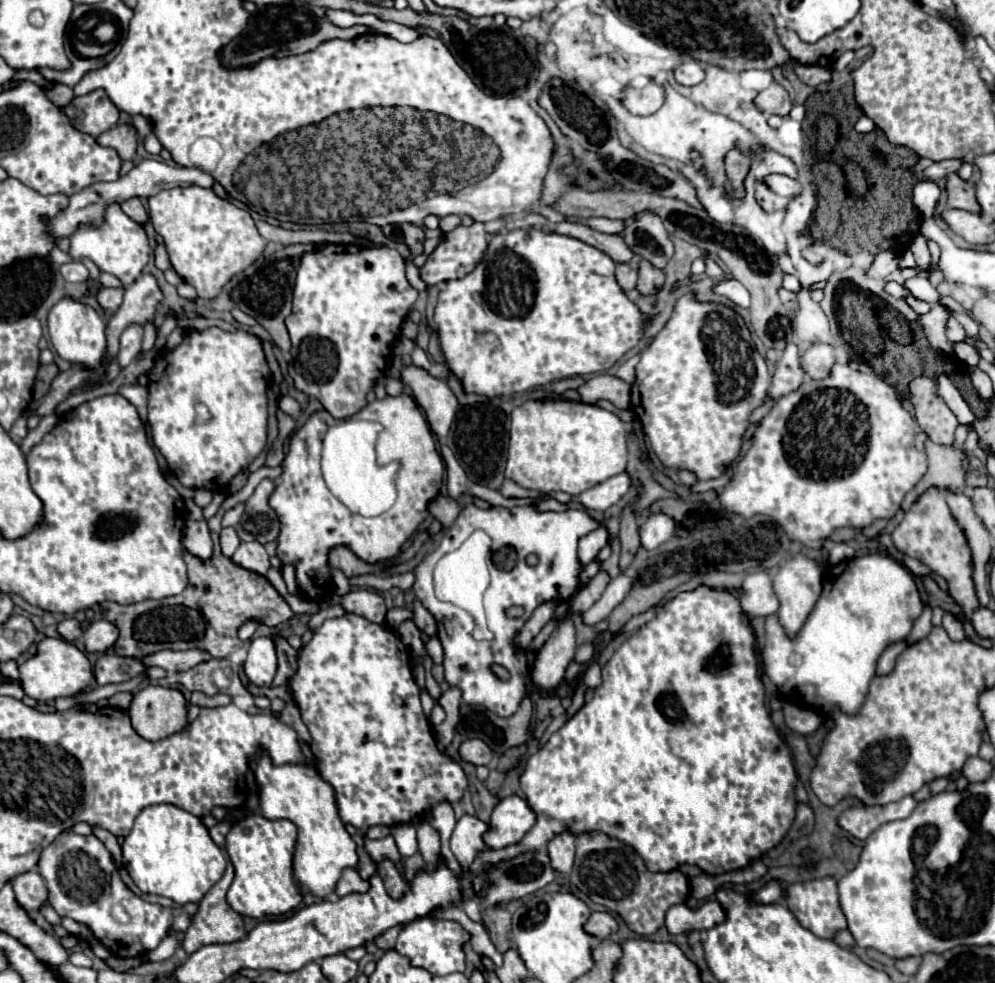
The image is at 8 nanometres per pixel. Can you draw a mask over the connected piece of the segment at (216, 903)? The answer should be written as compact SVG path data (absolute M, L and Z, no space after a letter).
M231 862L227 864L227 870L223 874L223 878L203 896L203 900L199 902L199 910L197 914L193 916L193 922L185 934L185 940L183 940L183 950L187 952L187 956L191 956L195 950L199 950L201 946L207 946L207 944L231 944L231 942L237 942L241 940L247 932L245 932L245 926L243 926L243 916L237 914L233 908L229 908L227 900L225 900L225 892L229 890L233 882L233 866Z

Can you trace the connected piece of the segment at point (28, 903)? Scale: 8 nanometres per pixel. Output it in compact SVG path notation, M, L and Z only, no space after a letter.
M29 870L29 872L15 876L11 880L11 884L15 890L15 900L27 912L39 910L41 904L47 900L47 888L45 888L45 882L37 870Z

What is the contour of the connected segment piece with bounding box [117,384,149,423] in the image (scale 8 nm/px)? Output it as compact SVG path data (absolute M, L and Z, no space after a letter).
M129 384L129 386L121 386L117 390L117 394L121 394L123 398L127 398L137 410L143 423L147 423L147 386L141 384Z

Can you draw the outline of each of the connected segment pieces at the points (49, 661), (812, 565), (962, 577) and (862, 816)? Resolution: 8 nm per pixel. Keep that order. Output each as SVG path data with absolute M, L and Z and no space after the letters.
M45 638L43 642L37 644L37 654L33 656L33 660L27 660L25 664L19 666L19 674L21 674L19 680L25 694L39 702L47 702L47 700L73 696L87 690L93 678L93 666L89 664L87 656L73 644L61 638Z
M793 554L783 566L781 570L775 574L773 578L773 590L779 598L779 622L781 626L787 630L789 636L797 634L799 628L803 626L803 622L807 620L809 612L813 610L819 594L821 594L821 570L819 564L803 554Z
M929 488L919 496L919 500L911 506L911 510L905 512L903 522L893 530L891 538L899 552L921 560L935 574L943 576L949 582L949 594L963 608L965 614L971 614L979 608L975 584L971 578L971 548L967 544L967 536L953 518L945 502L945 496L939 488Z
M913 796L901 798L899 802L889 802L887 806L853 806L839 816L837 824L849 836L857 840L865 840L881 824L907 818L915 806L917 806L917 800Z

